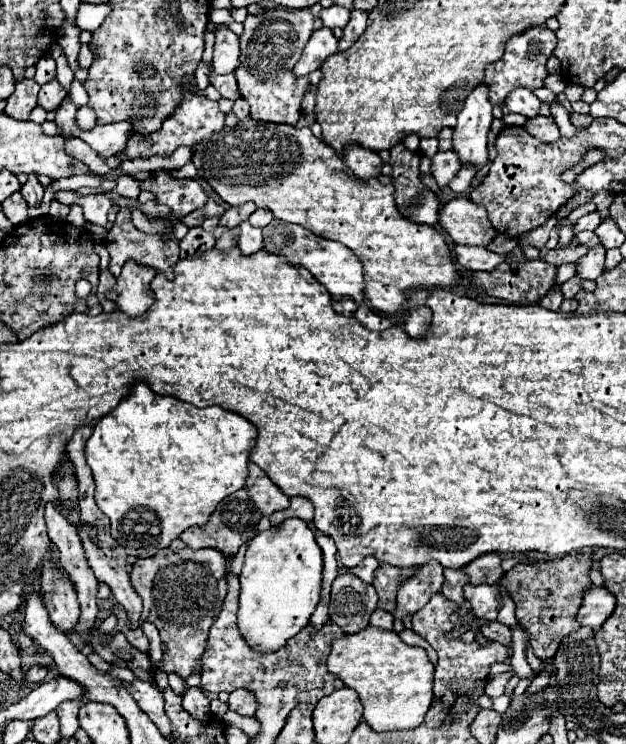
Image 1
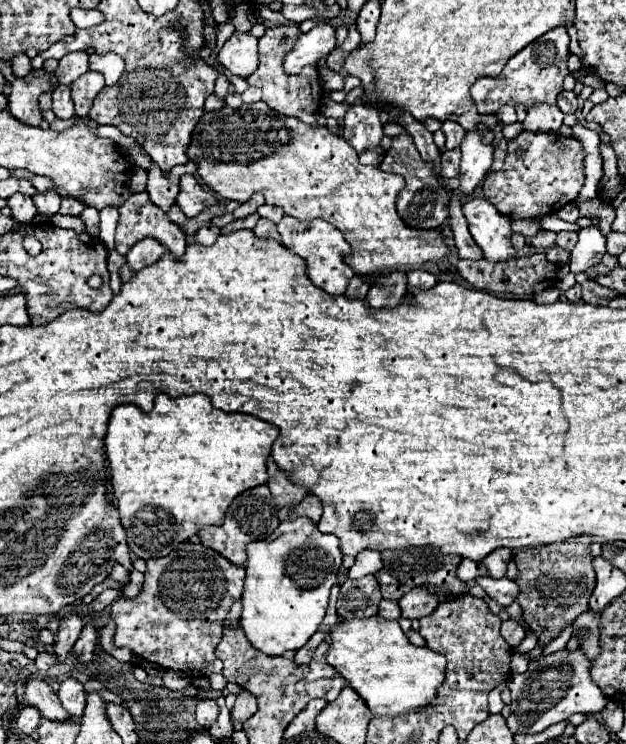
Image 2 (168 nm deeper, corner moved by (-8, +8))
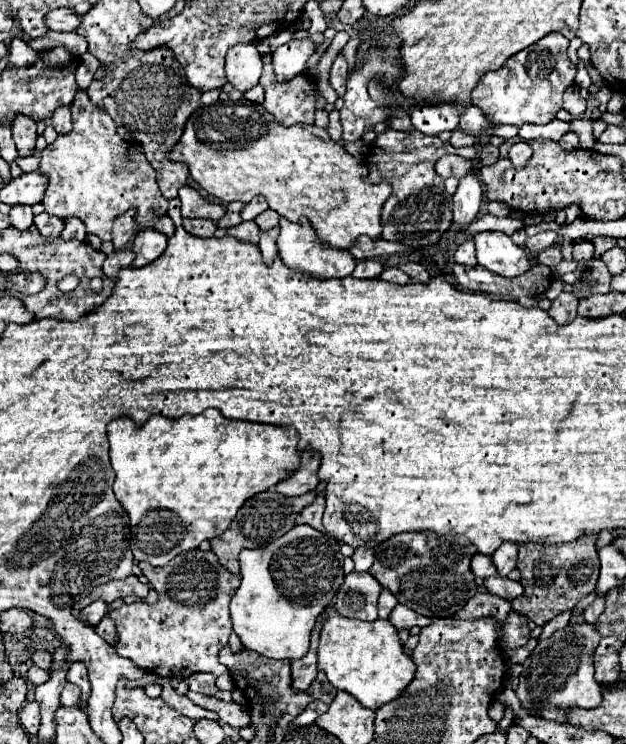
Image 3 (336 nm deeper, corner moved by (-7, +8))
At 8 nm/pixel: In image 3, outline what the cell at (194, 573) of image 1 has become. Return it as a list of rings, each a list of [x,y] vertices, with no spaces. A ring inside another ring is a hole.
[[[192,549],[188,553],[182,553],[164,567],[152,567],[148,563],[140,563],[140,569],[148,577],[150,585],[156,589],[158,601],[152,605],[142,601],[122,605],[120,609],[114,609],[110,613],[118,633],[116,653],[130,659],[136,667],[168,679],[174,679],[174,677],[186,679],[194,673],[212,673],[214,677],[228,673],[228,667],[218,661],[218,653],[224,645],[228,645],[228,637],[232,633],[228,605],[232,595],[240,587],[240,579],[224,571],[222,565],[218,563],[218,557],[212,551],[202,551],[202,549]]]

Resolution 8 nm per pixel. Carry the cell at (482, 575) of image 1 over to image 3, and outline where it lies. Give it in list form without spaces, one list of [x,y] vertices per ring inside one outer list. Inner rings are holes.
[[[510,541],[502,543],[496,549],[496,553],[492,555],[492,561],[494,561],[500,575],[508,575],[516,567],[516,559],[518,559],[518,545],[510,543]]]

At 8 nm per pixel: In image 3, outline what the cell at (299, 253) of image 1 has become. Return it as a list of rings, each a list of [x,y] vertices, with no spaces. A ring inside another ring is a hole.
[[[280,217],[280,237],[278,237],[278,255],[284,261],[286,267],[292,269],[300,269],[312,277],[320,277],[320,279],[342,279],[352,275],[354,267],[356,267],[356,259],[352,257],[352,253],[340,253],[340,249],[332,249],[328,245],[324,245],[320,239],[312,241],[312,235],[304,235],[304,227],[298,223],[290,223],[288,219]]]

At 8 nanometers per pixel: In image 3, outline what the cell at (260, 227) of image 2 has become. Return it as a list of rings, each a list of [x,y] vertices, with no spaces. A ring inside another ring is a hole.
[[[278,227],[260,233],[260,245],[258,245],[258,247],[260,247],[260,251],[262,251],[262,257],[264,257],[264,263],[266,263],[266,265],[272,265],[272,261],[274,261],[276,255],[278,255],[278,249],[276,249],[278,233],[280,233]]]

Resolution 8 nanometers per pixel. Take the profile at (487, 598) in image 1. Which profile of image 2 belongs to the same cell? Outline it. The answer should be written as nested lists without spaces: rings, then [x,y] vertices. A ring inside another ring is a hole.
[[[477,577],[475,581],[477,581],[477,585],[481,585],[481,587],[485,589],[485,593],[487,593],[493,601],[497,601],[501,607],[509,607],[509,605],[515,601],[517,593],[519,593],[517,583],[511,581],[511,579],[507,579],[507,577],[503,577],[503,579]]]

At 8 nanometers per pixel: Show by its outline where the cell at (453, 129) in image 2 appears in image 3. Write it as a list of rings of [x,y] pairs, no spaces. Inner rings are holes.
[[[456,129],[452,131],[452,137],[450,137],[450,145],[452,147],[468,147],[468,145],[476,145],[476,137],[474,135],[468,135],[464,133],[462,129]]]

